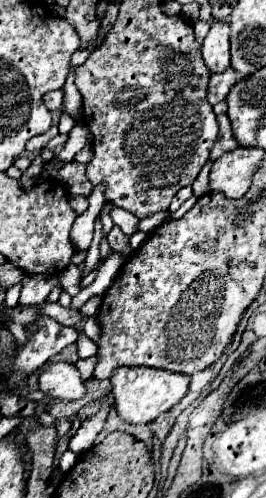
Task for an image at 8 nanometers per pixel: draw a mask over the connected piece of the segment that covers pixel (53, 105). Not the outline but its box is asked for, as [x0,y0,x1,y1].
[44,91,62,111]

